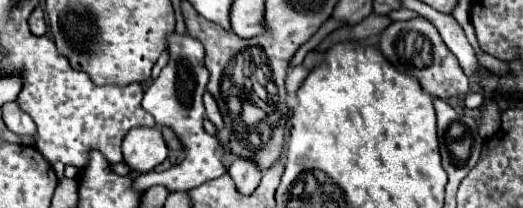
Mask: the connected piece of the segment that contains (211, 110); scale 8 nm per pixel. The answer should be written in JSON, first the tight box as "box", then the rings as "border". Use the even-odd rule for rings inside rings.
{"box":[204,92,224,128],"border":[[[206,92],[206,94],[204,94],[204,108],[206,108],[206,116],[208,116],[208,120],[210,120],[216,128],[222,128],[222,126],[224,126],[224,122],[222,122],[222,116],[220,116],[218,104],[214,102],[214,98],[212,98],[212,94],[210,94],[210,92]]]}

